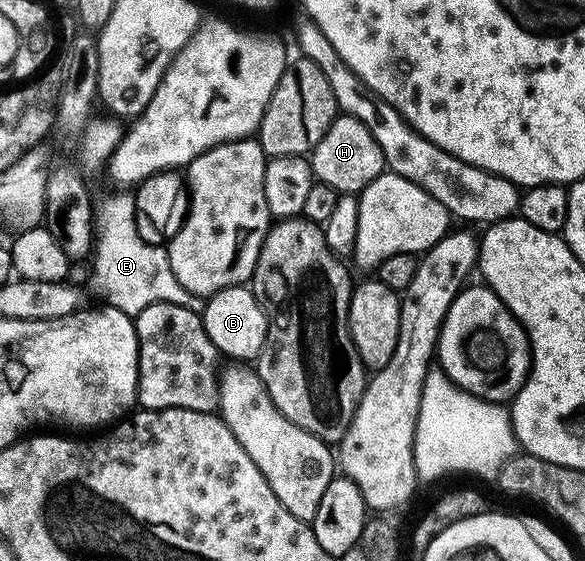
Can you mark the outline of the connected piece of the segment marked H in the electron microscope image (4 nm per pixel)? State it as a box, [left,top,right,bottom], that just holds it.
[311,116,386,194]

